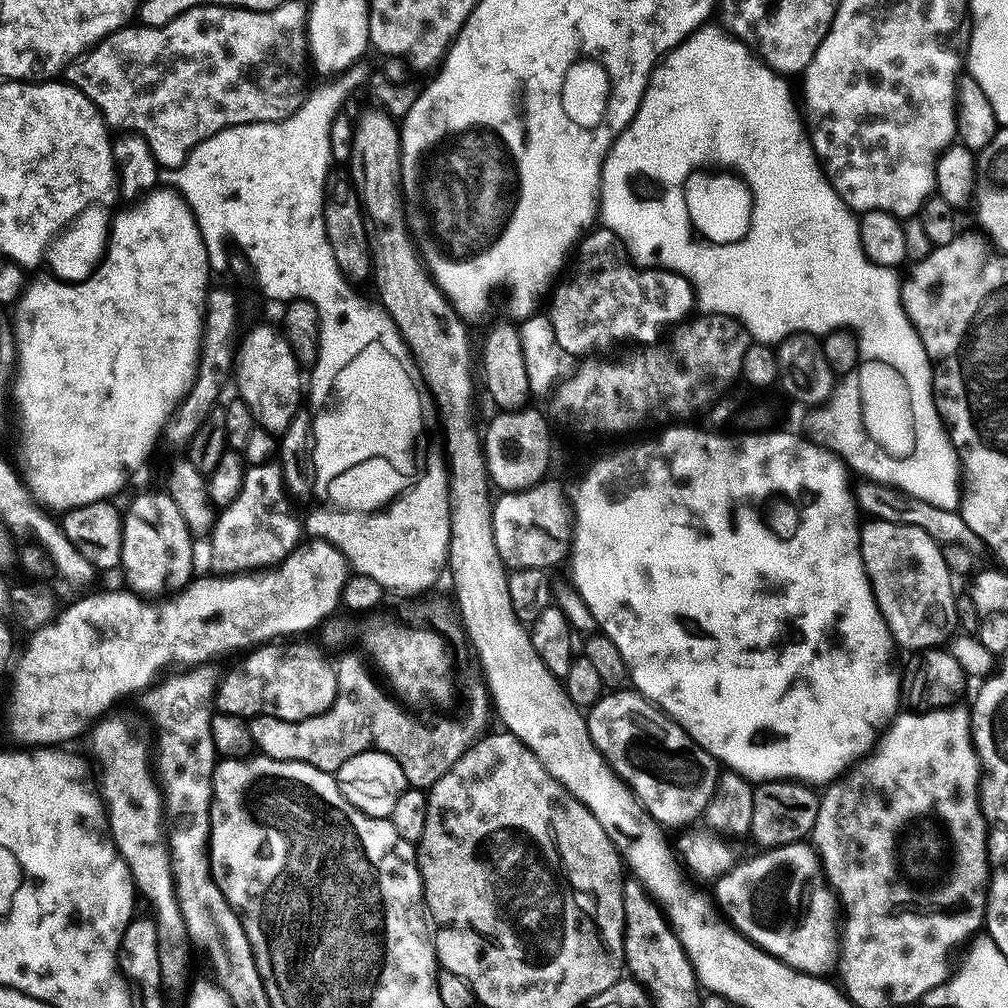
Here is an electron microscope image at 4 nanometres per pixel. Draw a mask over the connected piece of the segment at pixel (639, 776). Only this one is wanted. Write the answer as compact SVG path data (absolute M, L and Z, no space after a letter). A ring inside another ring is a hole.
M612 690L587 709L586 719L597 751L657 824L688 826L703 817L716 789L721 765L661 708L635 690Z

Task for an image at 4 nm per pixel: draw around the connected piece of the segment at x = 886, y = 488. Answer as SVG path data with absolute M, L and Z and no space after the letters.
M864 478L859 482L861 484L857 487L855 485L854 488L856 507L863 515L865 512L865 517L905 524L906 526L918 526L918 530L926 530L926 534L930 534L930 538L934 538L941 546L961 544L977 554L985 551L984 544L978 538L978 534L974 534L974 530L970 530L970 526L966 526L959 511L951 508L939 508L922 498L914 498L914 494L906 494L900 488L892 488L889 484L879 484L877 480Z

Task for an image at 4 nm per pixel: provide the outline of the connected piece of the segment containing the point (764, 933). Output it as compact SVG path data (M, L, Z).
M811 843L787 844L781 848L769 848L753 860L743 860L730 869L727 874L715 881L715 903L723 919L757 944L764 952L777 956L784 964L808 972L812 976L827 973L827 968L838 960L838 902L824 879L820 860Z

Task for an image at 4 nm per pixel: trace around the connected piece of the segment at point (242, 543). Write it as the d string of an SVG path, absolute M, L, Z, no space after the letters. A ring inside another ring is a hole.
M279 463L251 465L245 471L238 498L215 517L210 533L213 569L220 574L247 574L285 560L302 540L300 520L288 512L291 502Z

